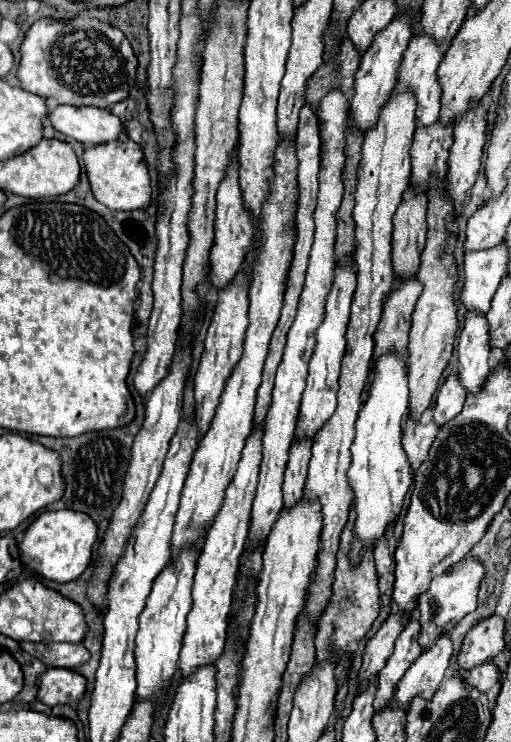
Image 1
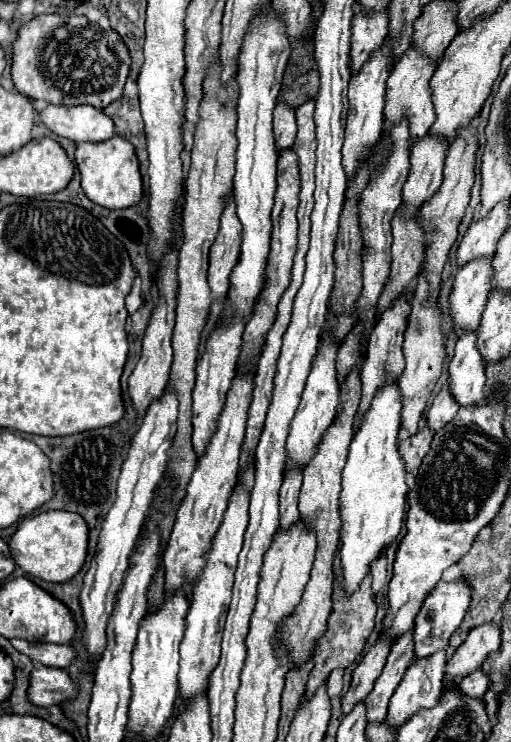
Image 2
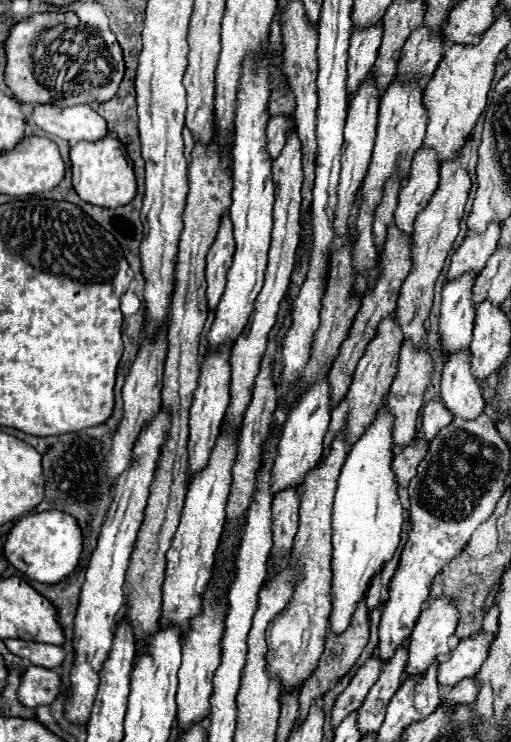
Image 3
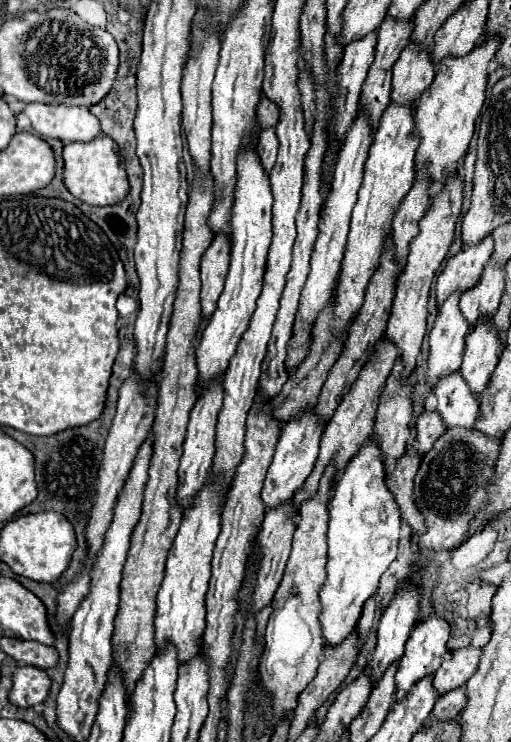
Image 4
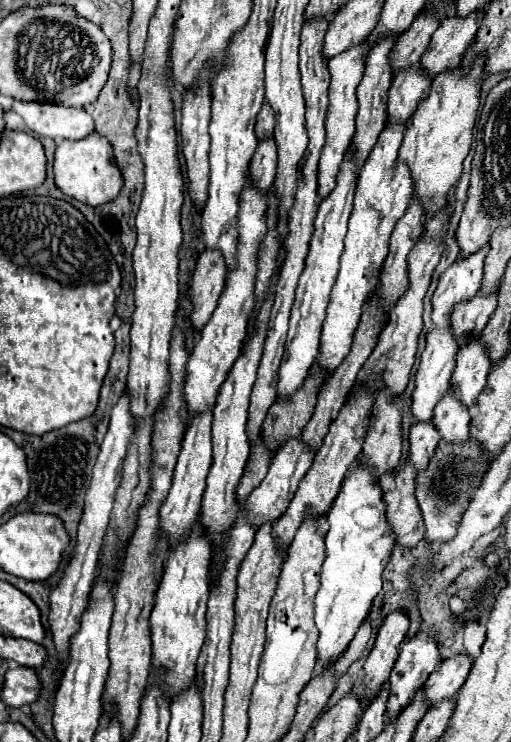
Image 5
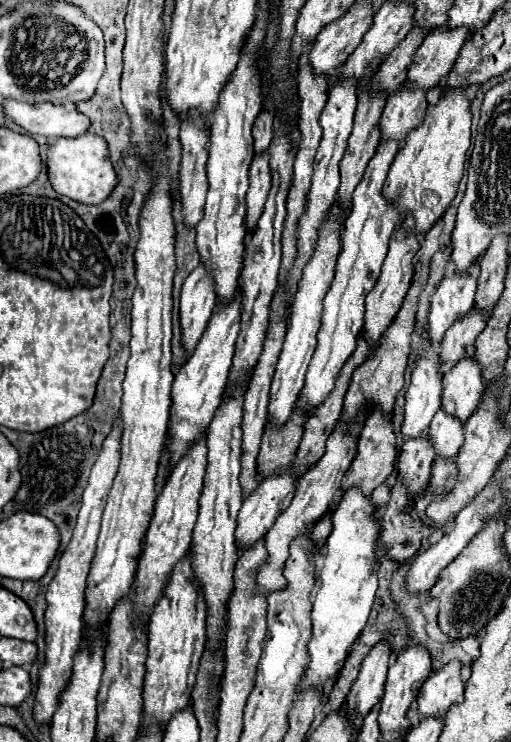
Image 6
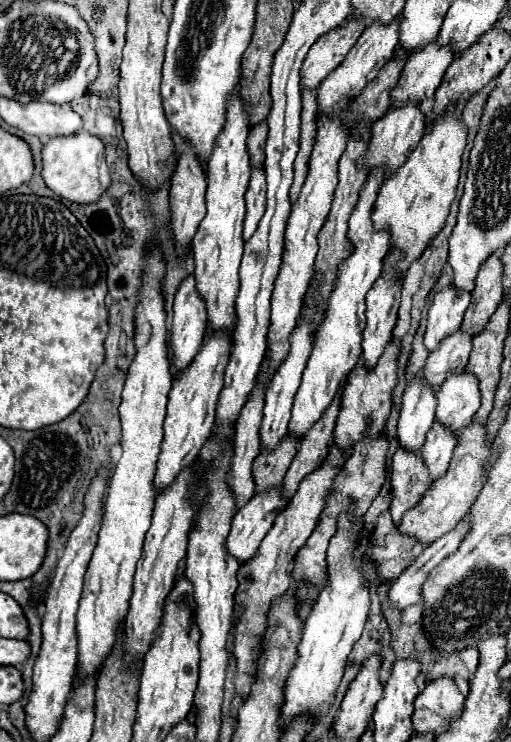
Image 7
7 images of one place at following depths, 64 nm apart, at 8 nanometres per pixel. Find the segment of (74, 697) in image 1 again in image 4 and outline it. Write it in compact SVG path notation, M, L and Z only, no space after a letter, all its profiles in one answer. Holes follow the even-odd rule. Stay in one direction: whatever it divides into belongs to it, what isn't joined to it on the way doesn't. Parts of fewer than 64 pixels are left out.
M22 666L14 672L14 686L10 690L12 704L20 708L36 708L50 696L50 676L34 666Z

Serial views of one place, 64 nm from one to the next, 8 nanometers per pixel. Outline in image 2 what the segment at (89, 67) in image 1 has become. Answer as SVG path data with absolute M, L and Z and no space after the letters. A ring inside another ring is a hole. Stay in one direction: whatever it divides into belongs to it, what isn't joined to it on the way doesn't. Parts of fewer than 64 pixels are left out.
M74 12L42 14L26 22L18 32L18 38L14 42L14 56L12 56L12 80L16 90L32 100L46 100L50 104L64 104L64 106L90 104L96 108L106 108L110 102L122 98L124 84L130 74L130 66L132 66L132 58L128 54L122 36L116 30L112 28L100 30L98 24Z

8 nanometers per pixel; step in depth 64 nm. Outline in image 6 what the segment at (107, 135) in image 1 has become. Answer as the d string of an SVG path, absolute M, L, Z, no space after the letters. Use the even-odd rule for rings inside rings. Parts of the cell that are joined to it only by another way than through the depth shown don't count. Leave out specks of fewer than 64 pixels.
M6 100L4 110L26 132L46 138L78 138L90 128L90 118L76 108L68 110L58 104L26 104L18 100Z

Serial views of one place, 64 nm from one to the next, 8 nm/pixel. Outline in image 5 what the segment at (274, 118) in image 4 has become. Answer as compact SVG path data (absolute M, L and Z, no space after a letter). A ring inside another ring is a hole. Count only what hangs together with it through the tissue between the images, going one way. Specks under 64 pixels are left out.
M264 100L262 104L262 110L260 110L260 116L256 120L256 136L272 136L272 128L276 124L276 118L274 118L274 110L272 106Z

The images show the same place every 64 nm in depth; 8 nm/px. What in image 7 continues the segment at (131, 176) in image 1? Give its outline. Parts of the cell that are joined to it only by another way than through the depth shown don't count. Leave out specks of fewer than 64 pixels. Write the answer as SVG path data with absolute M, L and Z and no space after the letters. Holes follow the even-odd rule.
M84 130L74 136L48 138L42 148L42 178L54 194L68 198L70 202L92 204L100 200L112 182L110 170L106 166L104 142Z

